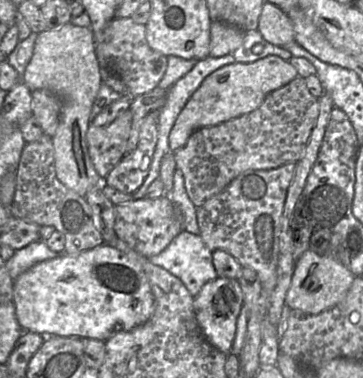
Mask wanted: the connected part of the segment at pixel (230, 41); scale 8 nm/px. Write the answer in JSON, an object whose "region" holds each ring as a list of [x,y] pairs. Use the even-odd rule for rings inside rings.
{"region":[[[214,20],[210,24],[209,57],[222,57],[232,54],[242,46],[245,32],[239,27]]]}

